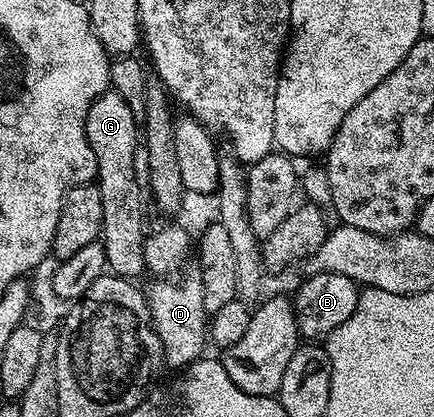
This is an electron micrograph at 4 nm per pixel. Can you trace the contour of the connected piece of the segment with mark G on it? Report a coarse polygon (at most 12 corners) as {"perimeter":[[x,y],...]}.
{"perimeter":[[112,88],[84,134],[96,160],[106,265],[146,273],[139,122]]}

